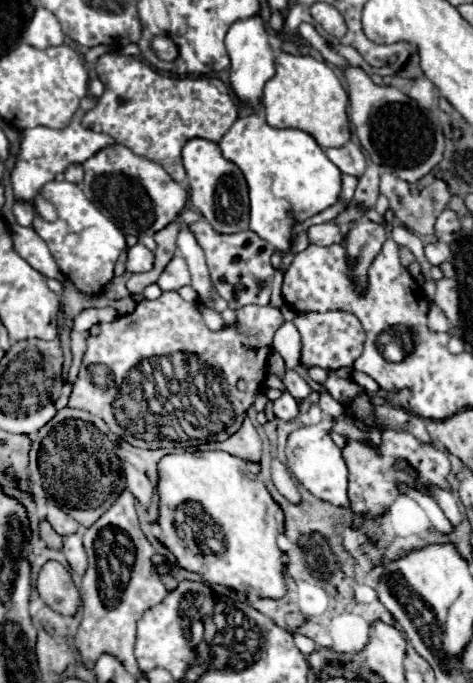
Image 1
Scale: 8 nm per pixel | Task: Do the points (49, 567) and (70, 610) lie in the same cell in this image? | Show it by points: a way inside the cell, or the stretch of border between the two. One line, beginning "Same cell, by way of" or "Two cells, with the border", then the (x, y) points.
Same cell, by way of (69, 606)

